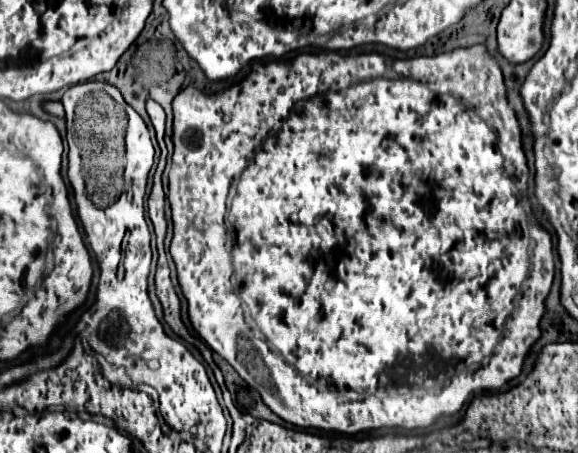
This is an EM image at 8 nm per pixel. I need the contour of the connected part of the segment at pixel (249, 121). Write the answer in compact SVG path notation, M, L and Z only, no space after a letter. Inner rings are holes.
M482 45L458 47L434 57L416 59L388 59L386 55L375 55L373 52L344 55L328 51L300 53L290 61L290 65L282 61L256 62L242 81L224 91L202 93L196 87L186 87L174 97L172 111L174 153L168 193L174 237L170 245L170 255L178 271L180 289L188 301L190 323L194 331L238 371L248 387L260 393L262 401L280 419L302 429L338 431L346 435L386 427L426 429L434 425L442 415L452 415L460 411L466 397L470 397L472 393L498 391L504 383L522 373L524 361L532 345L540 339L544 301L550 293L554 279L553 243L550 233L532 215L530 203L524 209L520 201L520 194L527 197L528 181L520 125L514 109L508 105L506 99L502 69L496 57L490 55ZM251 163L254 171L247 170ZM454 359L466 363L466 367L480 367L474 373L454 369L446 371L444 361L454 363Z

